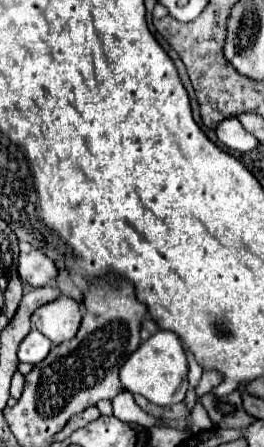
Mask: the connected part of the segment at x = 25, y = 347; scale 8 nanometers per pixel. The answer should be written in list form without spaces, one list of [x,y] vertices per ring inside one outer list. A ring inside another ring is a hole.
[[[31,329],[31,333],[19,345],[17,357],[19,357],[21,363],[37,365],[37,363],[41,363],[47,357],[49,347],[51,347],[51,341],[45,335],[41,335],[37,329]]]

